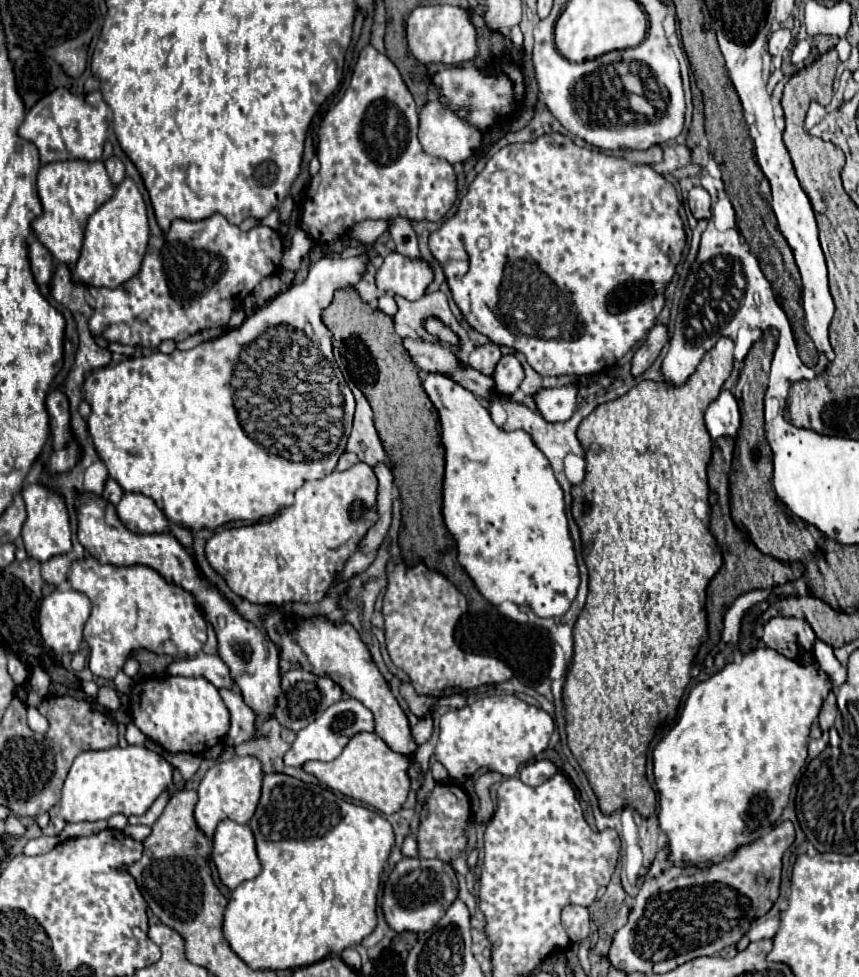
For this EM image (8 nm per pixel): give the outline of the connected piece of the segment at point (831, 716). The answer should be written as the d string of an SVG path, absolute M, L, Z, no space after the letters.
M829 694L827 696L827 700L823 702L823 708L821 708L821 712L819 712L819 726L821 726L821 730L825 732L825 730L829 730L831 726L833 726L833 720L835 720L837 715L837 702L835 694Z

